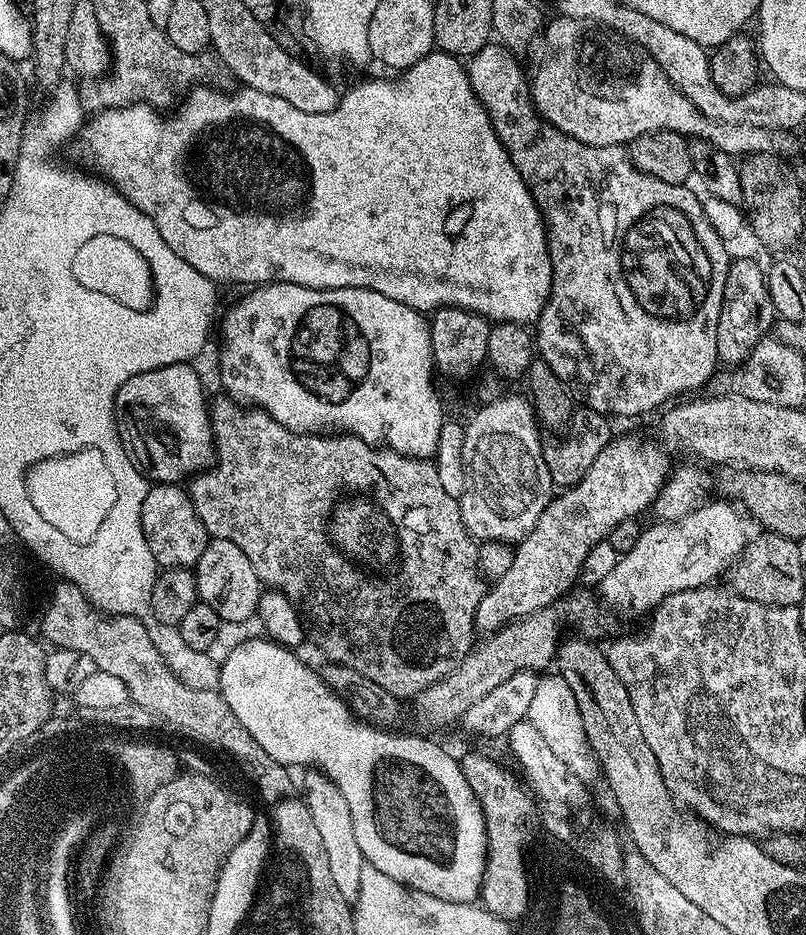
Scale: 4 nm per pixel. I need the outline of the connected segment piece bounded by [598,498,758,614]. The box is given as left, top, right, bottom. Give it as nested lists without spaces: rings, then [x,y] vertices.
[[[719,499],[703,504],[681,520],[654,522],[650,528],[645,527],[638,542],[634,542],[634,550],[623,553],[614,570],[602,578],[599,599],[620,612],[648,614],[670,592],[702,588],[719,581],[716,579],[731,569],[758,528],[757,522],[739,503]]]

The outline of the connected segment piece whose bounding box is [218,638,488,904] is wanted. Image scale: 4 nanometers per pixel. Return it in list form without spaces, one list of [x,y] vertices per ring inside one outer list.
[[[271,638],[264,640],[244,640],[225,660],[220,664],[220,682],[218,691],[224,697],[230,708],[234,710],[239,721],[250,730],[255,741],[279,764],[293,766],[292,764],[309,764],[307,767],[312,770],[319,770],[335,781],[342,794],[349,802],[350,814],[353,818],[354,835],[358,838],[358,847],[364,855],[365,861],[371,867],[382,870],[394,882],[404,884],[408,888],[418,890],[422,894],[430,894],[434,898],[442,898],[446,902],[462,902],[471,904],[480,895],[480,887],[484,881],[484,871],[488,861],[488,835],[486,834],[486,822],[484,811],[480,800],[470,790],[466,782],[466,774],[460,768],[460,761],[454,755],[451,756],[440,744],[432,740],[423,740],[420,736],[399,736],[399,731],[377,728],[357,718],[347,702],[339,694],[325,684],[324,677],[319,671],[307,668],[298,657],[295,656],[291,647],[276,643]]]

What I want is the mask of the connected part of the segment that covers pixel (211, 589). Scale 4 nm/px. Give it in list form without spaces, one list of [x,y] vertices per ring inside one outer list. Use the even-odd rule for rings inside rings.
[[[209,539],[206,550],[202,550],[202,558],[194,566],[196,585],[200,595],[199,603],[209,604],[217,612],[218,618],[225,625],[240,624],[257,615],[262,585],[254,566],[250,566],[250,558],[242,554],[242,550],[229,540]]]

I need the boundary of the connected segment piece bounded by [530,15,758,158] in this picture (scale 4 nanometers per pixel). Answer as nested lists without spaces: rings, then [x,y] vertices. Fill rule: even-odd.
[[[561,15],[555,19],[547,21],[542,32],[544,41],[532,56],[532,72],[530,68],[532,104],[547,124],[553,124],[570,138],[590,146],[627,146],[642,134],[677,132],[685,138],[709,140],[715,148],[733,158],[757,151],[757,129],[749,124],[723,124],[706,118],[669,82],[655,58],[637,48],[632,41],[588,20],[571,20]]]

